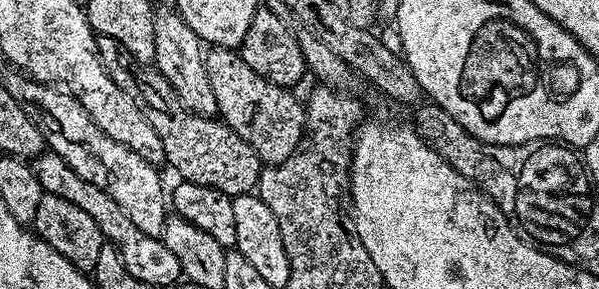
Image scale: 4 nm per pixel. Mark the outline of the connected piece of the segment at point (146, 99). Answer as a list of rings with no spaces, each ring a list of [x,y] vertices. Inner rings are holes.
[[[99,35],[97,41],[98,55],[102,58],[102,68],[106,70],[108,77],[112,77],[112,81],[116,81],[116,85],[120,89],[124,89],[124,93],[128,93],[128,97],[132,97],[132,105],[136,105],[136,109],[140,109],[140,113],[144,113],[148,125],[152,125],[152,129],[156,129],[156,137],[160,137],[165,162],[167,164],[170,162],[174,166],[179,180],[196,185],[208,185],[212,189],[220,189],[220,193],[228,193],[231,197],[251,194],[257,188],[258,178],[264,164],[252,149],[252,145],[248,145],[248,141],[239,137],[227,123],[222,122],[221,118],[197,115],[187,111],[185,105],[180,101],[180,97],[176,97],[172,85],[168,85],[168,81],[163,75],[155,74],[153,76],[154,83],[146,83],[145,77],[142,76],[143,64],[138,63],[136,57],[132,57],[132,53],[128,53],[128,49],[124,49],[124,45],[112,41],[112,37]]]

